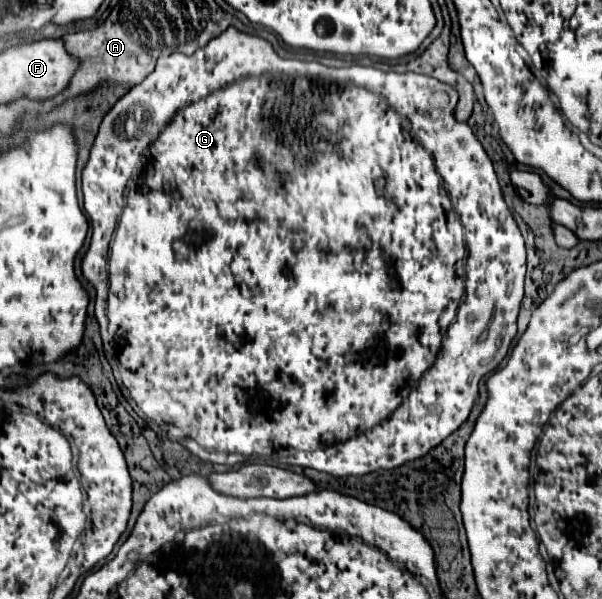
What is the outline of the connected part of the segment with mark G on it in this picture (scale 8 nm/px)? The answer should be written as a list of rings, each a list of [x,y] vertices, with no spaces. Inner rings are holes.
[[[227,27],[217,39],[211,39],[203,49],[197,49],[191,57],[183,55],[183,53],[171,53],[167,57],[159,57],[157,59],[157,67],[153,73],[149,73],[143,83],[139,85],[133,85],[109,111],[107,115],[103,117],[101,125],[99,125],[99,133],[93,141],[93,147],[91,147],[91,153],[89,153],[89,161],[83,169],[83,195],[85,195],[85,211],[91,219],[91,227],[93,227],[93,235],[91,235],[91,243],[89,243],[89,249],[87,253],[83,255],[83,261],[81,261],[81,273],[83,277],[93,283],[95,291],[97,291],[97,297],[95,297],[95,319],[101,327],[101,337],[103,339],[109,339],[107,337],[107,325],[109,324],[109,333],[113,335],[113,343],[117,347],[117,361],[119,361],[119,371],[121,371],[121,381],[123,385],[129,389],[133,401],[139,405],[139,409],[151,419],[155,421],[171,441],[177,441],[193,453],[196,457],[201,459],[203,462],[210,463],[223,463],[221,461],[241,461],[245,463],[245,457],[251,457],[253,455],[262,457],[271,457],[275,461],[283,461],[285,457],[289,455],[297,455],[297,451],[311,451],[311,453],[299,453],[299,457],[295,457],[295,465],[299,467],[311,467],[311,469],[317,469],[317,471],[325,471],[325,473],[331,473],[335,477],[347,477],[347,475],[367,475],[367,473],[373,473],[377,469],[395,469],[407,461],[415,461],[419,457],[423,457],[427,451],[431,451],[433,447],[437,447],[447,435],[451,435],[471,413],[477,397],[479,397],[479,379],[491,371],[495,371],[499,367],[499,363],[505,359],[507,351],[509,351],[509,345],[511,345],[511,339],[515,337],[517,333],[517,315],[519,315],[519,305],[521,305],[521,299],[523,299],[523,279],[525,279],[525,241],[521,237],[521,231],[511,215],[511,211],[507,209],[505,205],[505,199],[503,199],[503,193],[501,193],[501,187],[499,187],[499,181],[497,181],[497,175],[495,175],[495,169],[493,169],[493,163],[491,159],[487,157],[483,145],[479,143],[479,139],[473,135],[471,127],[467,123],[459,123],[455,119],[455,105],[457,105],[457,91],[455,87],[447,85],[447,83],[441,83],[433,77],[427,77],[427,75],[417,75],[417,73],[396,73],[393,71],[387,71],[383,66],[387,65],[382,59],[383,57],[373,57],[369,55],[369,65],[357,65],[357,60],[352,62],[352,67],[345,67],[345,69],[329,69],[329,67],[323,67],[321,63],[305,63],[305,61],[293,61],[293,59],[281,59],[275,49],[271,47],[269,41],[261,39],[261,37],[255,37],[255,35],[247,35],[247,33],[241,33],[237,31],[235,27]],[[305,75],[325,75],[325,79],[321,81],[307,81]],[[243,77],[253,77],[253,87],[249,85],[235,85],[233,81],[239,81]],[[109,243],[111,243],[111,257],[109,257],[109,303],[107,303],[108,295],[108,272],[107,262],[109,255]],[[465,243],[467,243],[467,283],[463,279],[463,269],[465,269]]]

